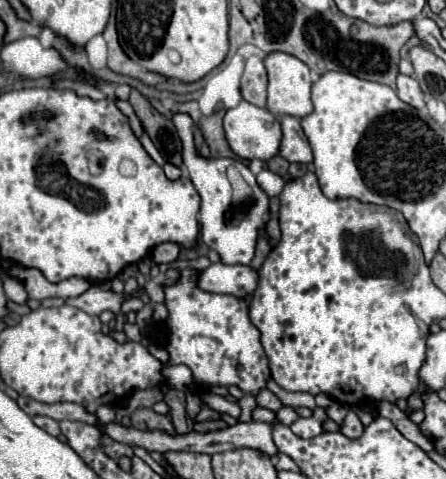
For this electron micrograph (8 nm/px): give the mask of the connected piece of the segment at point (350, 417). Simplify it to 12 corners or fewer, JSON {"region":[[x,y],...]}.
{"region":[[350,409],[340,427],[348,439],[358,439],[364,425]]}

